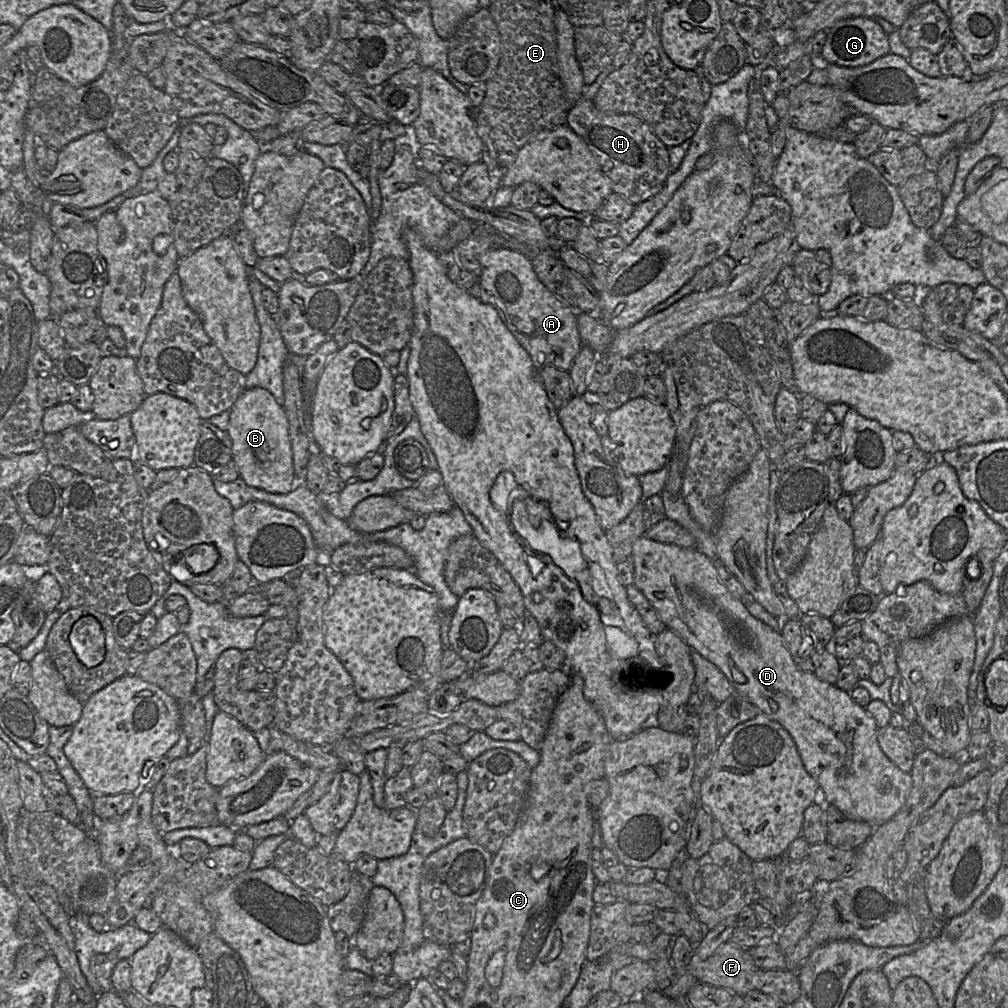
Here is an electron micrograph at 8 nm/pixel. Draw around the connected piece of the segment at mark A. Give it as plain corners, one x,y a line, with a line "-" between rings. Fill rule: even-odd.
509,248
491,249
481,254
479,260
480,301
496,309
538,370
551,365
569,371
582,347
576,311
540,281
532,261
520,252

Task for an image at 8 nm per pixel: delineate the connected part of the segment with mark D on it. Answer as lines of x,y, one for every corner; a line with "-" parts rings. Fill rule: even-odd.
645,536
640,537
633,544
630,557
634,562
633,584
645,595
655,608
662,623
667,628
676,632
691,649
697,651
704,658
717,666
738,693
754,704
766,716
781,724
789,732
796,744
805,769
819,784
820,800
822,803
834,805
851,820
865,821
874,827
878,827
888,821
902,808
912,787
912,777
910,773
903,772
899,769
880,748
877,738
878,726
874,717
866,711
865,707
856,704
851,699
850,692
841,690
834,684
819,679
814,673
803,671
797,665
795,659
786,647
781,632
773,629
750,614
745,603
741,599
734,597
720,581
713,560
696,548
683,548
674,544
658,542

